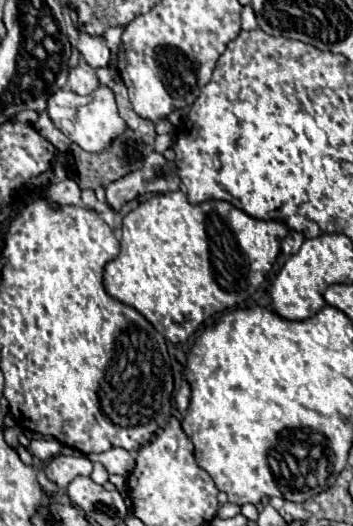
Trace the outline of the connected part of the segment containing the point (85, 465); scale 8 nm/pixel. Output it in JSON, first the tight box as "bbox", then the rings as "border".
{"bbox":[45,456,93,488],"border":[[[57,456],[45,466],[47,478],[59,488],[67,488],[77,476],[91,476],[93,464],[85,456]]]}

